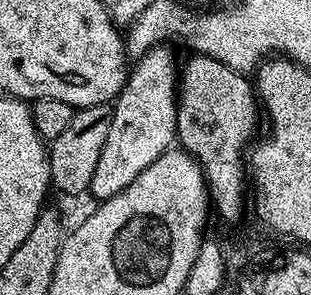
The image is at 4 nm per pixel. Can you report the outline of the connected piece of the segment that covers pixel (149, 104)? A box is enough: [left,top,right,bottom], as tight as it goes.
[88,46,178,202]

